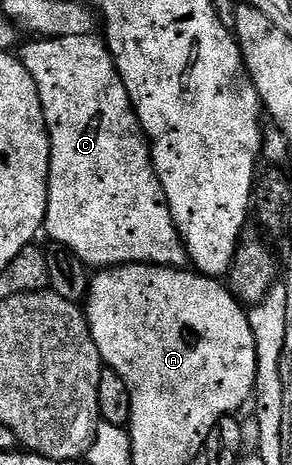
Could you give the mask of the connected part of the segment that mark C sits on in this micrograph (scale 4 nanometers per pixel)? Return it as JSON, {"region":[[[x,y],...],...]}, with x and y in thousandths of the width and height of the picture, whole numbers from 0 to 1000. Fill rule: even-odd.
{"region":[[[332,73],[291,75],[288,80],[205,80],[202,84],[147,84],[120,82],[116,92],[92,97],[79,110],[68,110],[68,125],[79,140],[96,148],[96,157],[110,157],[110,174],[123,174],[123,191],[137,200],[137,226],[151,234],[151,260],[158,262],[158,282],[171,290],[171,378],[164,381],[164,449],[158,452],[158,477],[151,482],[154,503],[171,503],[168,510],[182,520],[219,527],[233,535],[247,535],[247,544],[260,544],[260,553],[274,553],[274,561],[288,561],[298,576],[308,578],[360,578],[366,574],[404,574],[414,566],[531,566],[541,574],[616,574],[634,576],[644,566],[637,546],[637,525],[623,518],[623,503],[610,499],[610,488],[596,480],[596,469],[582,456],[582,443],[568,430],[562,406],[548,398],[541,376],[527,368],[527,340],[514,333],[514,303],[500,295],[497,282],[486,280],[486,262],[473,258],[473,241],[462,239],[452,217],[438,209],[438,191],[425,191],[425,174],[411,166],[411,157],[397,148],[390,127],[377,118],[377,103]]]}

